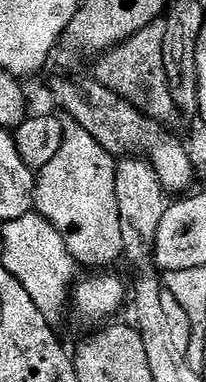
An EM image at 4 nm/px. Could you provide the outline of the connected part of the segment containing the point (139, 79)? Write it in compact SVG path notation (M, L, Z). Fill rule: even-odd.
M159 18L138 33L134 33L134 37L127 39L125 43L119 43L113 47L111 51L105 51L103 55L95 60L94 78L102 85L106 85L106 89L114 89L114 93L118 93L124 99L130 99L137 105L144 104L148 99L148 107L146 111L151 118L157 121L168 121L172 114L177 114L178 108L174 97L172 96L172 86L168 84L168 74L166 73L166 57L162 57L162 45L166 41L166 25L164 19Z

